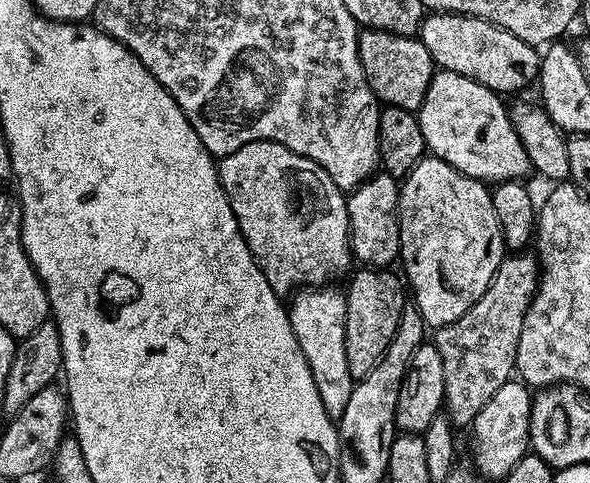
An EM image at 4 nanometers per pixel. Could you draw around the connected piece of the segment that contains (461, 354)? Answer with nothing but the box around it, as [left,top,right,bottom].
[434,254,541,428]

